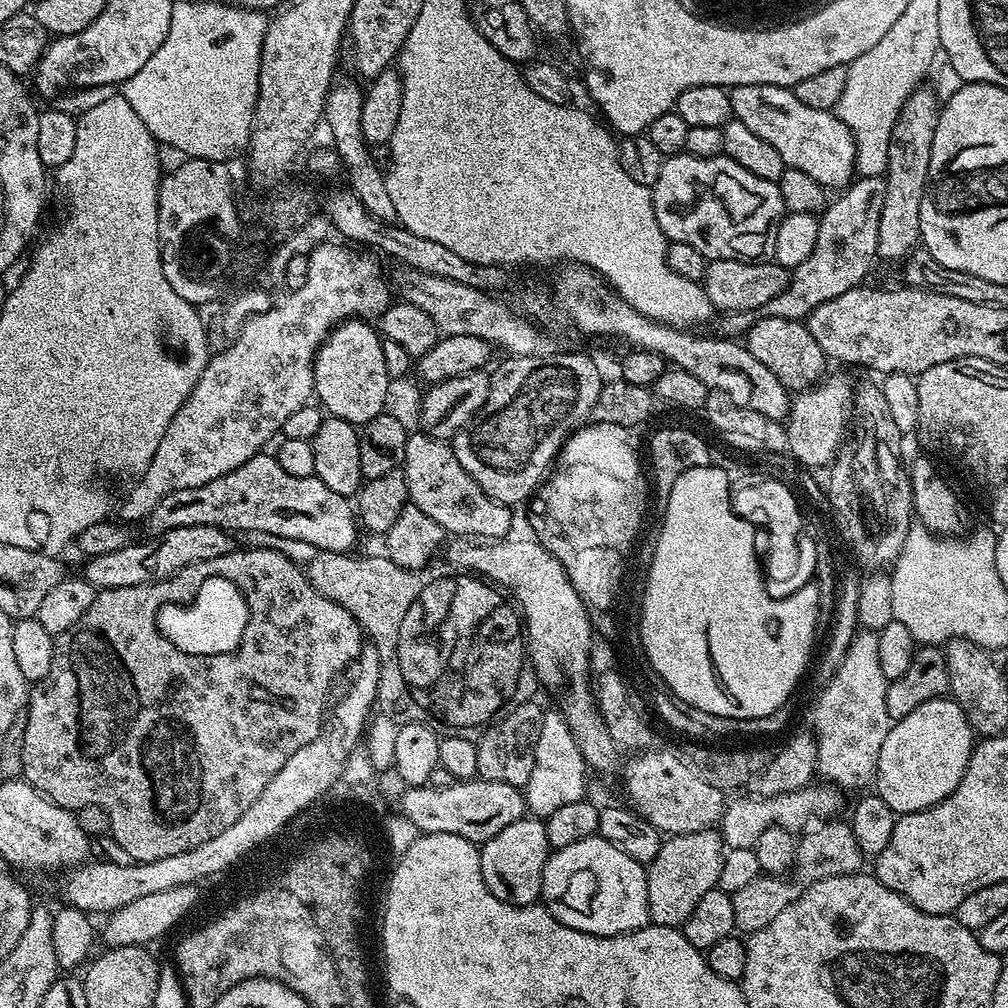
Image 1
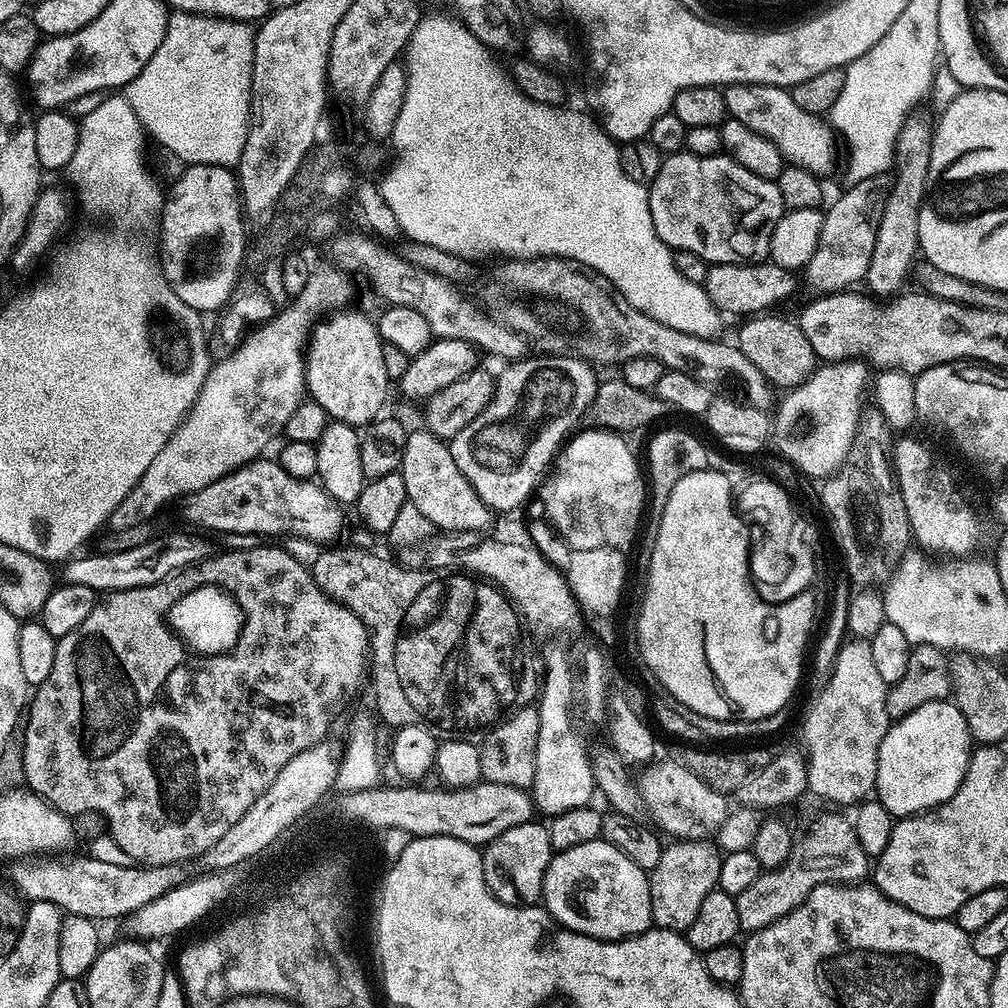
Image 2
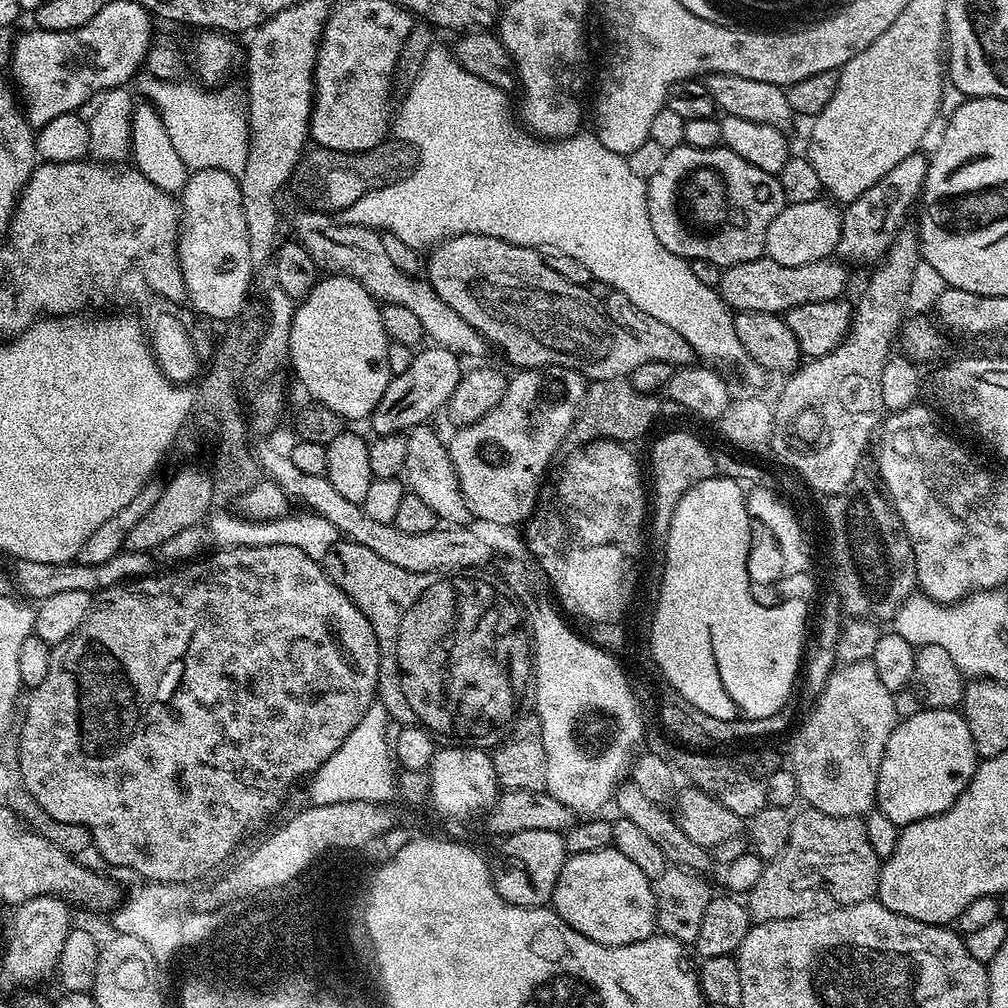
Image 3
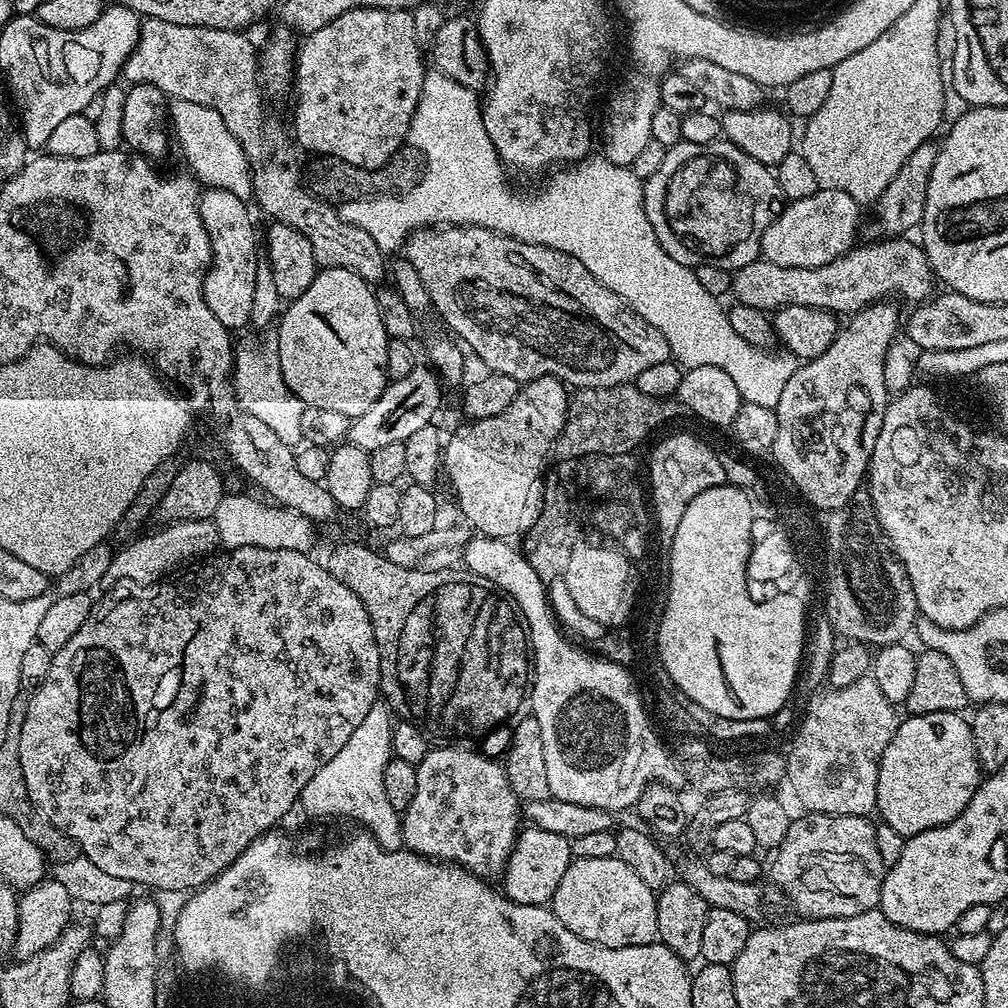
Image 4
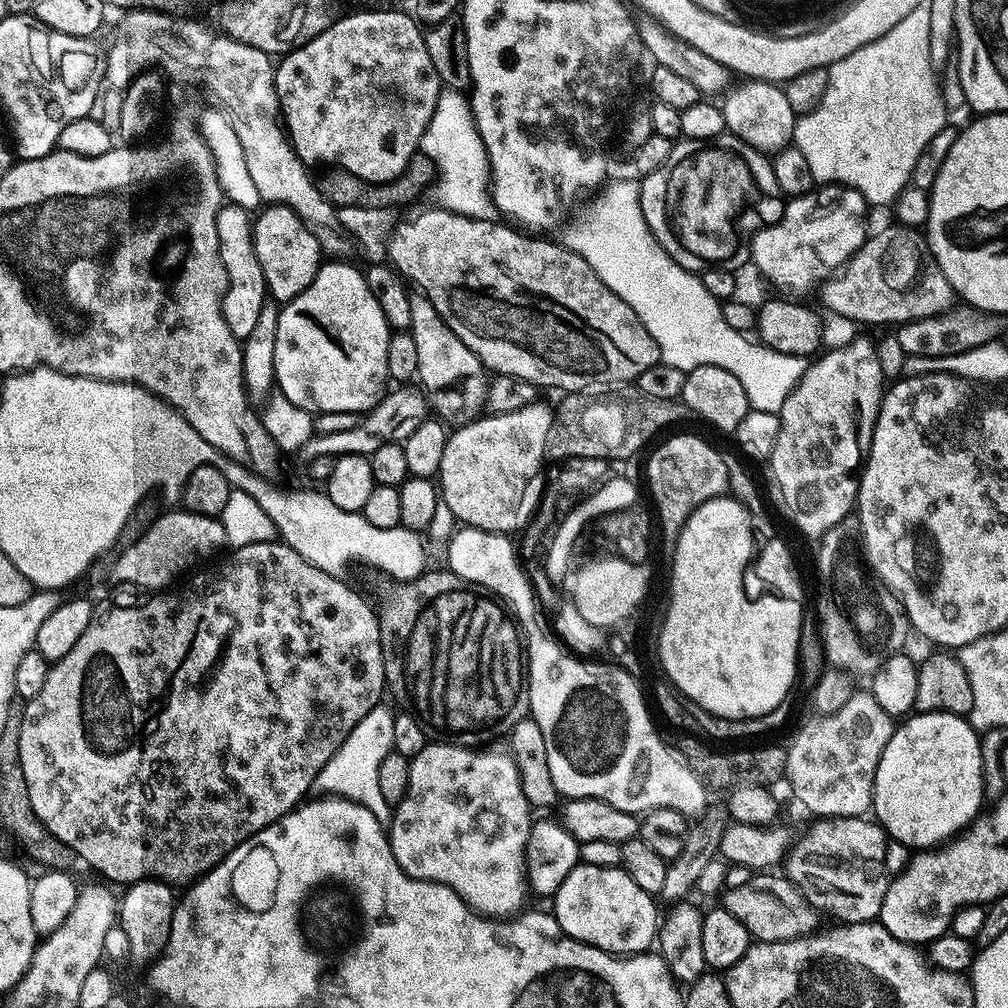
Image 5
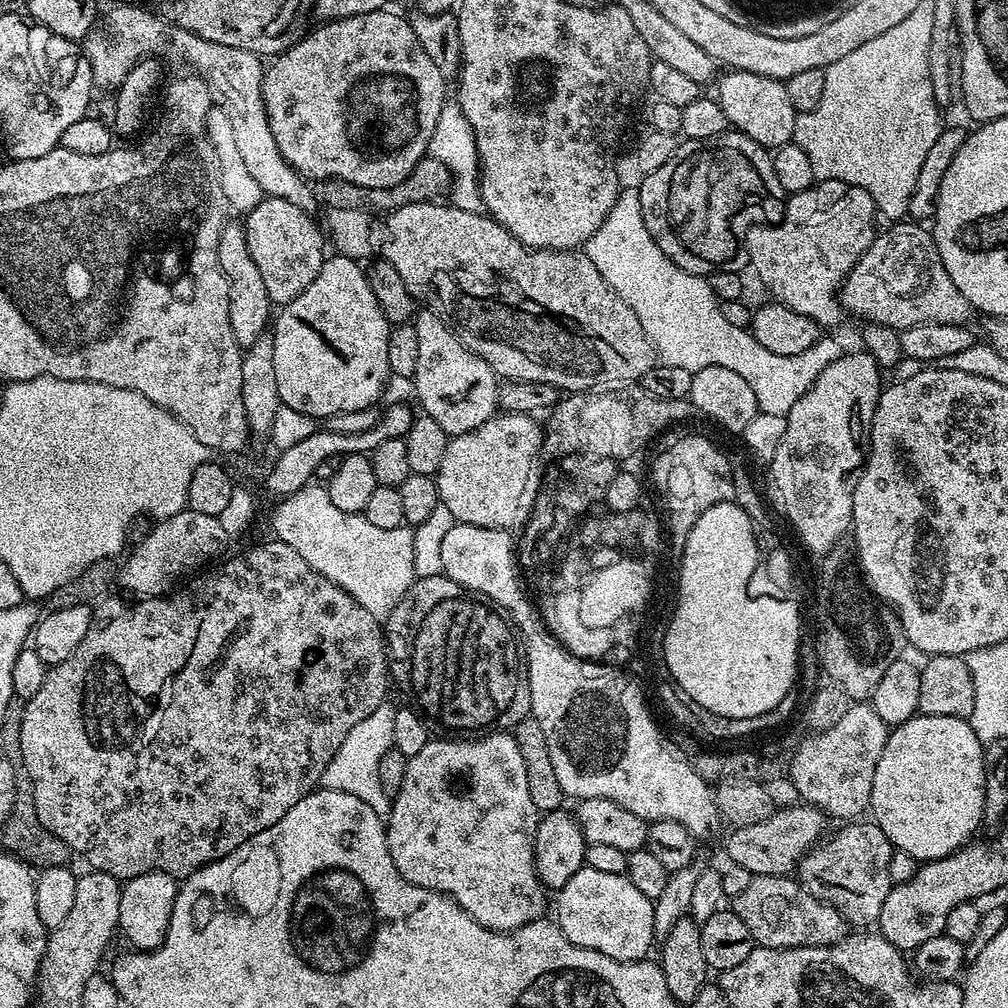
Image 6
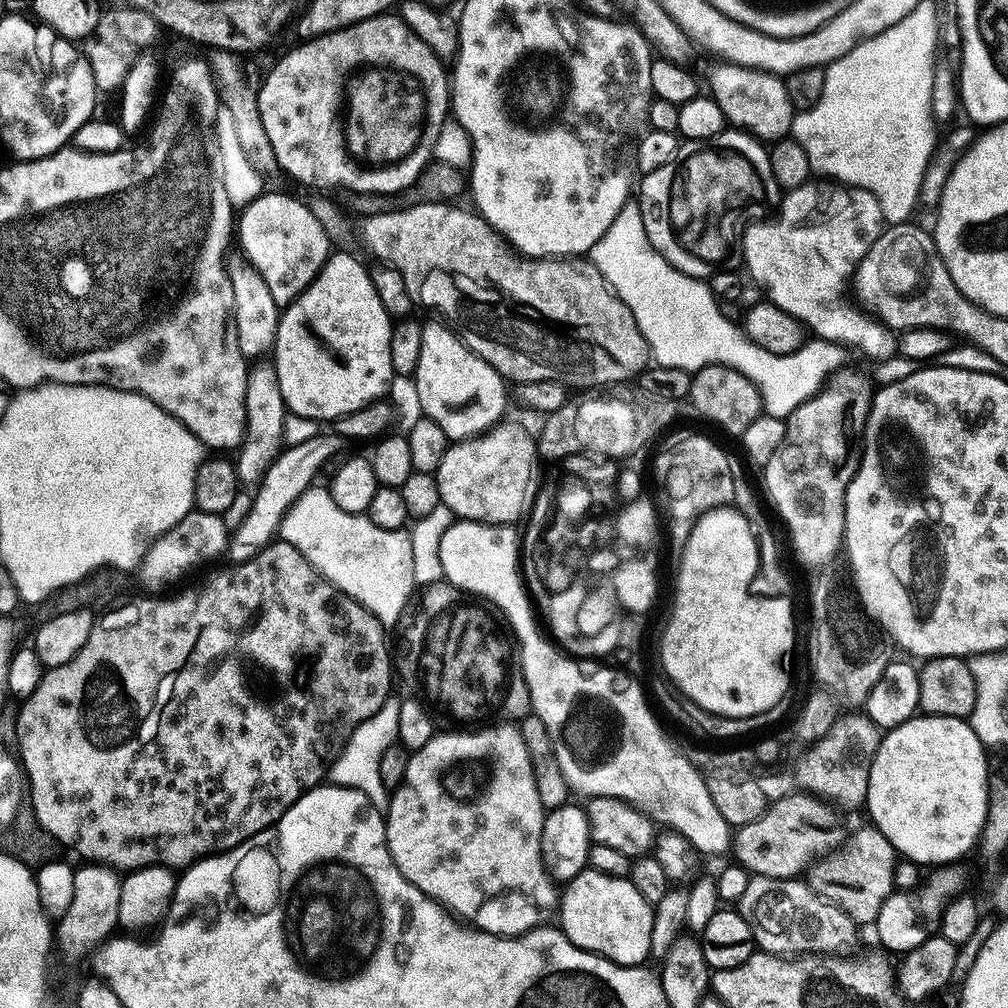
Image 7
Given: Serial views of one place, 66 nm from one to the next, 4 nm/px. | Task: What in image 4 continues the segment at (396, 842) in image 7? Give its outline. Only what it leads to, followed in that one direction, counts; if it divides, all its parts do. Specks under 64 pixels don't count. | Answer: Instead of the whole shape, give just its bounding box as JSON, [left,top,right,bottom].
[402,746,522,878]

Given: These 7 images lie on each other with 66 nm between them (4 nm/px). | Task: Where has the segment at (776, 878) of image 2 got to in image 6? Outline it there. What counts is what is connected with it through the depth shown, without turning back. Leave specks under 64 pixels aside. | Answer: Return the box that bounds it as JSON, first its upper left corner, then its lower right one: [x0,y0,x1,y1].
[798,822,894,926]

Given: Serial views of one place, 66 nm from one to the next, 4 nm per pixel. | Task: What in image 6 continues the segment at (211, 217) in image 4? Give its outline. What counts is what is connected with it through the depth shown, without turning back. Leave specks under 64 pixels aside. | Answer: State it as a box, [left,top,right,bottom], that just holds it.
[218,223,270,350]

